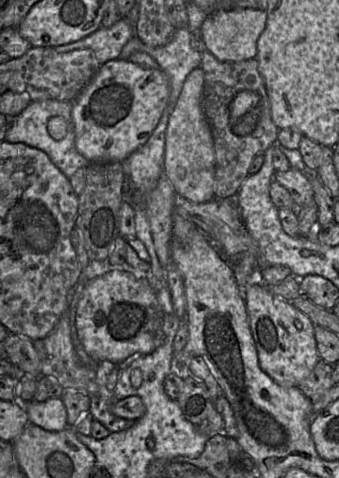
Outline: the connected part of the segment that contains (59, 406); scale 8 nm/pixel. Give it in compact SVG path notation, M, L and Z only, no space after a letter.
M50 398L45 401L26 402L25 410L28 421L47 431L61 431L67 425L67 414L61 398Z

